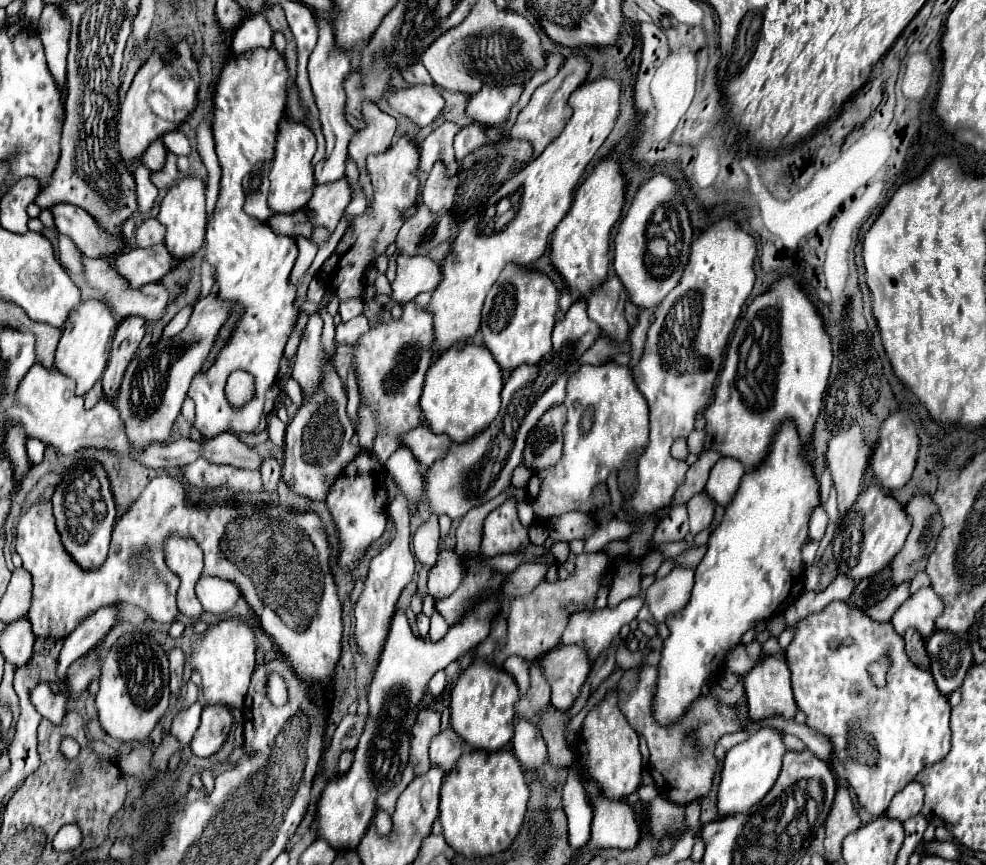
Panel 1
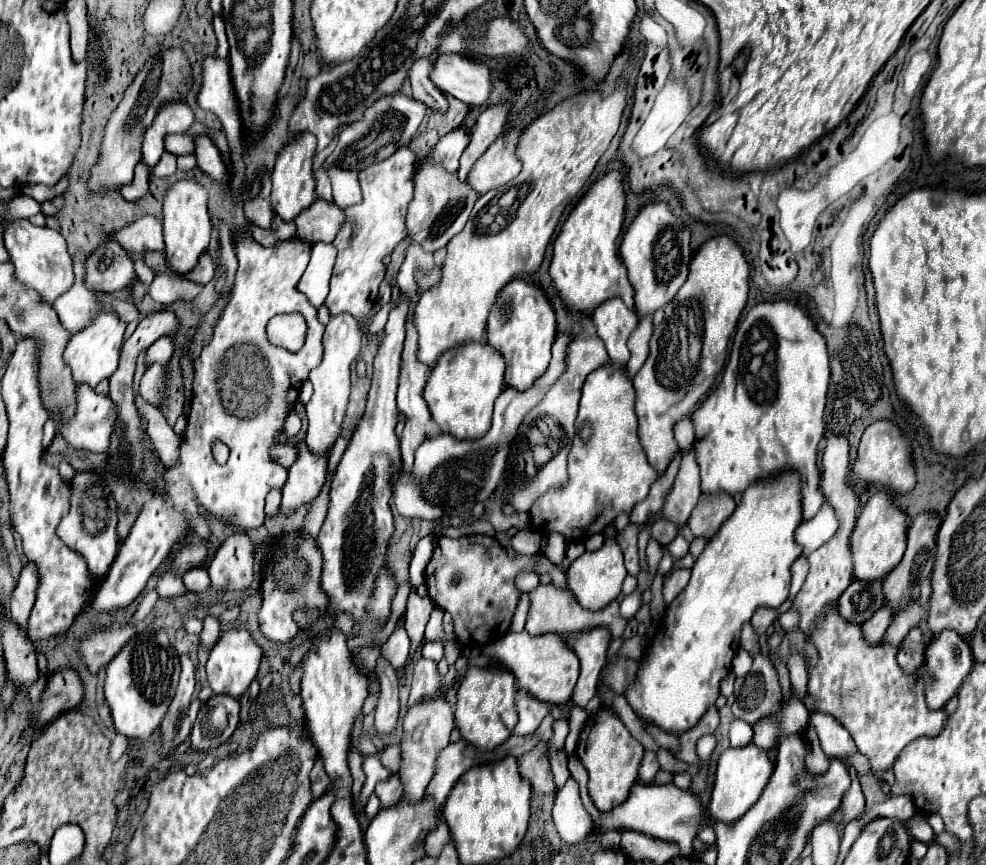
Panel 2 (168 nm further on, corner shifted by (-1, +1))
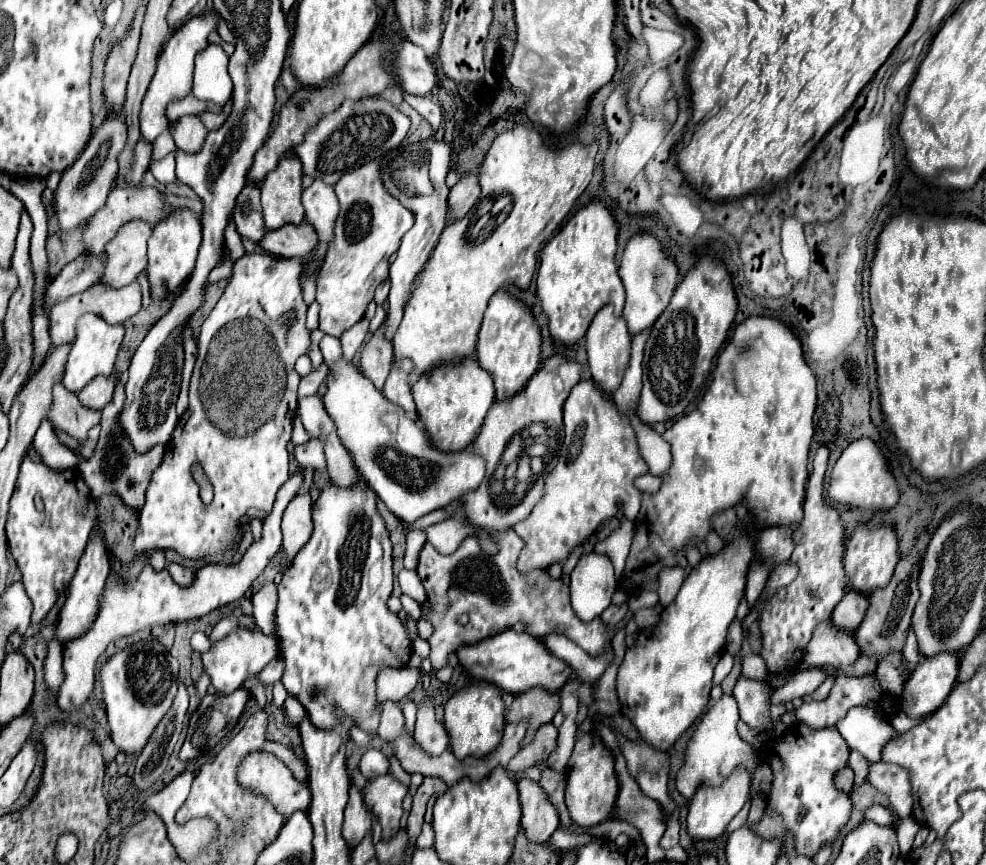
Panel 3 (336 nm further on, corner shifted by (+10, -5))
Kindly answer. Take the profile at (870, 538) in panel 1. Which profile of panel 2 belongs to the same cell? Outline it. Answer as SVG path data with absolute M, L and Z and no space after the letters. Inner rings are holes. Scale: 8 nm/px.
M877 491L857 517L857 525L851 535L855 577L861 581L877 581L887 577L903 559L905 541L907 541L907 515L901 513L883 491Z

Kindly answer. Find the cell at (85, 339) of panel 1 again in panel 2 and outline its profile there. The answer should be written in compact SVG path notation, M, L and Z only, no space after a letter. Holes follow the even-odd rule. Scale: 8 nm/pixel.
M103 311L93 319L93 323L89 327L81 329L79 333L75 333L71 337L71 341L67 343L67 349L65 349L65 363L71 367L73 381L77 385L87 383L89 387L97 387L99 381L109 379L115 373L117 363L119 363L119 351L123 345L125 327L127 327L127 323L121 321L117 313Z

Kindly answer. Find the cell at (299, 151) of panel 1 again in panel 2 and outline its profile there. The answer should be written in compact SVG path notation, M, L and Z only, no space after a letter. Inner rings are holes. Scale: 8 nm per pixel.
M301 133L289 139L283 151L277 157L273 169L273 191L271 191L271 207L283 221L293 221L297 213L307 209L315 197L315 179L313 179L313 155L315 155L315 137L311 133Z

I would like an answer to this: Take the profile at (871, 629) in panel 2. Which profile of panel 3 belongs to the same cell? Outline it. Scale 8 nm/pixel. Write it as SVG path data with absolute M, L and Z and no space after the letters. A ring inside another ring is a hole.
M820 623L806 647L804 661L814 667L848 667L860 657L860 647L852 631L842 631L832 623Z

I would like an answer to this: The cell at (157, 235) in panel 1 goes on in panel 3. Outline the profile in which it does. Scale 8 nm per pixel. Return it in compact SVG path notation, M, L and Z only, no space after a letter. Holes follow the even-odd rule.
M128 221L106 245L104 283L112 287L130 285L146 269L146 243L152 237L152 225L146 221Z

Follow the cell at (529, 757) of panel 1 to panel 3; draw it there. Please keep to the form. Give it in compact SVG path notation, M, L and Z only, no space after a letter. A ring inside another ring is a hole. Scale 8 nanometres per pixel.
M518 779L520 803L522 803L522 827L526 835L536 843L546 843L558 829L558 815L546 793L538 783L530 779Z

